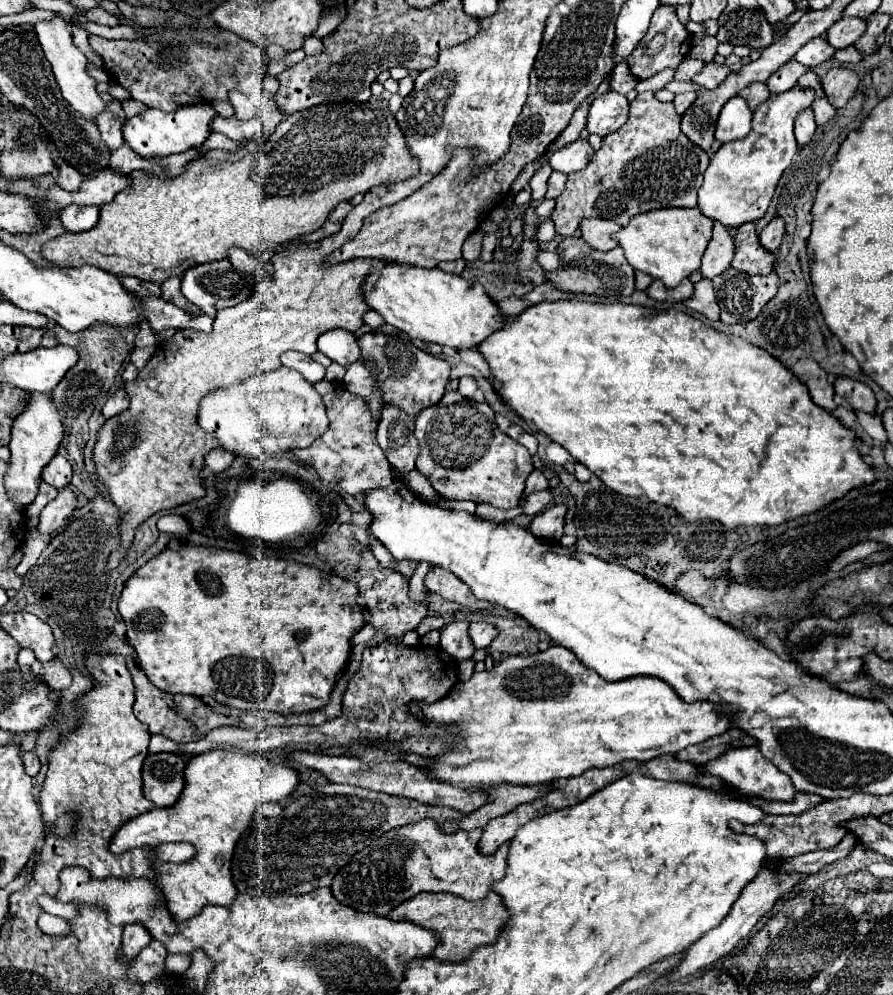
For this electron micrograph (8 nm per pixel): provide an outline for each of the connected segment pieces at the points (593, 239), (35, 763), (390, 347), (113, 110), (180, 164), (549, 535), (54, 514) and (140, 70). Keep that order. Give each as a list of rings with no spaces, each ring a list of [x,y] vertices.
[[[587,218],[581,222],[581,238],[595,250],[613,250],[617,246],[617,240],[613,234],[621,226],[613,220],[601,220],[601,218]]]
[[[21,752],[21,760],[23,760],[23,766],[25,766],[25,772],[29,776],[37,776],[37,772],[39,772],[39,760],[37,760],[35,752]]]
[[[367,332],[357,338],[361,346],[361,358],[371,374],[377,378],[377,388],[381,390],[385,406],[397,406],[409,416],[417,416],[421,410],[437,404],[449,382],[449,364],[447,360],[435,358],[423,350],[419,350],[407,338],[383,332]]]
[[[113,100],[109,102],[109,108],[97,116],[97,128],[101,132],[101,140],[107,144],[107,148],[113,152],[124,143],[122,128],[126,122],[124,111],[121,110],[121,102]]]
[[[193,150],[193,152],[185,152],[185,154],[173,154],[173,156],[167,156],[167,160],[159,160],[163,166],[167,166],[167,170],[169,170],[169,176],[167,178],[173,178],[173,176],[177,176],[177,174],[181,174],[183,172],[183,168],[191,162],[191,160],[195,160],[199,154],[197,154],[197,150]]]
[[[555,504],[539,512],[533,522],[527,526],[529,532],[533,532],[539,540],[547,542],[559,542],[563,536],[563,518],[567,508],[563,504]]]
[[[69,486],[61,488],[57,498],[51,500],[39,516],[39,530],[41,532],[55,532],[61,530],[67,522],[67,518],[73,514],[73,510],[77,508],[77,492],[73,492]]]
[[[217,26],[167,30],[167,32],[151,34],[147,40],[105,40],[101,36],[89,36],[89,44],[103,58],[105,72],[109,72],[123,88],[127,88],[131,98],[143,102],[149,108],[157,108],[163,112],[173,112],[187,104],[227,100],[227,92],[233,88],[247,92],[253,84],[263,82],[269,64],[263,48],[255,46],[249,40],[241,40],[231,32],[219,30]]]

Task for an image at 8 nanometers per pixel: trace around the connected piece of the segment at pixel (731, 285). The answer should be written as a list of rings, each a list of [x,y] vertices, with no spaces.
[[[727,268],[713,278],[717,302],[721,306],[721,320],[725,324],[743,324],[759,316],[763,306],[777,294],[779,276],[751,276],[747,272]]]

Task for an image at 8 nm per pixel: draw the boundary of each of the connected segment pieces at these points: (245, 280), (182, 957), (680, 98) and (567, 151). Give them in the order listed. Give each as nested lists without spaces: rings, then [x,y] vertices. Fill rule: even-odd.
[[[217,260],[217,262],[209,262],[209,264],[197,264],[193,268],[189,268],[183,274],[181,280],[181,292],[183,296],[193,302],[197,308],[201,308],[205,314],[215,316],[219,310],[223,308],[231,308],[241,304],[243,300],[247,300],[249,296],[253,296],[255,292],[255,276],[253,274],[243,274],[237,272],[227,260]]]
[[[167,954],[165,966],[169,972],[181,976],[185,974],[185,970],[191,966],[191,956],[189,954]]]
[[[685,92],[685,94],[677,94],[675,96],[675,100],[673,100],[673,104],[675,104],[675,110],[679,112],[679,114],[683,114],[691,104],[693,104],[693,100],[695,100],[697,96],[695,96],[695,92]]]
[[[579,138],[577,142],[569,144],[567,148],[561,148],[555,154],[551,154],[549,164],[557,172],[571,174],[571,172],[579,172],[581,168],[587,168],[587,164],[593,160],[593,156],[595,156],[595,150],[591,148],[591,144],[583,138]]]

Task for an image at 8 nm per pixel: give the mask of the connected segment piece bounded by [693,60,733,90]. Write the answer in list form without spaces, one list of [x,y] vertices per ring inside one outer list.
[[[709,60],[703,64],[703,70],[693,78],[693,82],[701,84],[705,90],[715,90],[733,70],[727,64],[717,64],[715,60]]]

